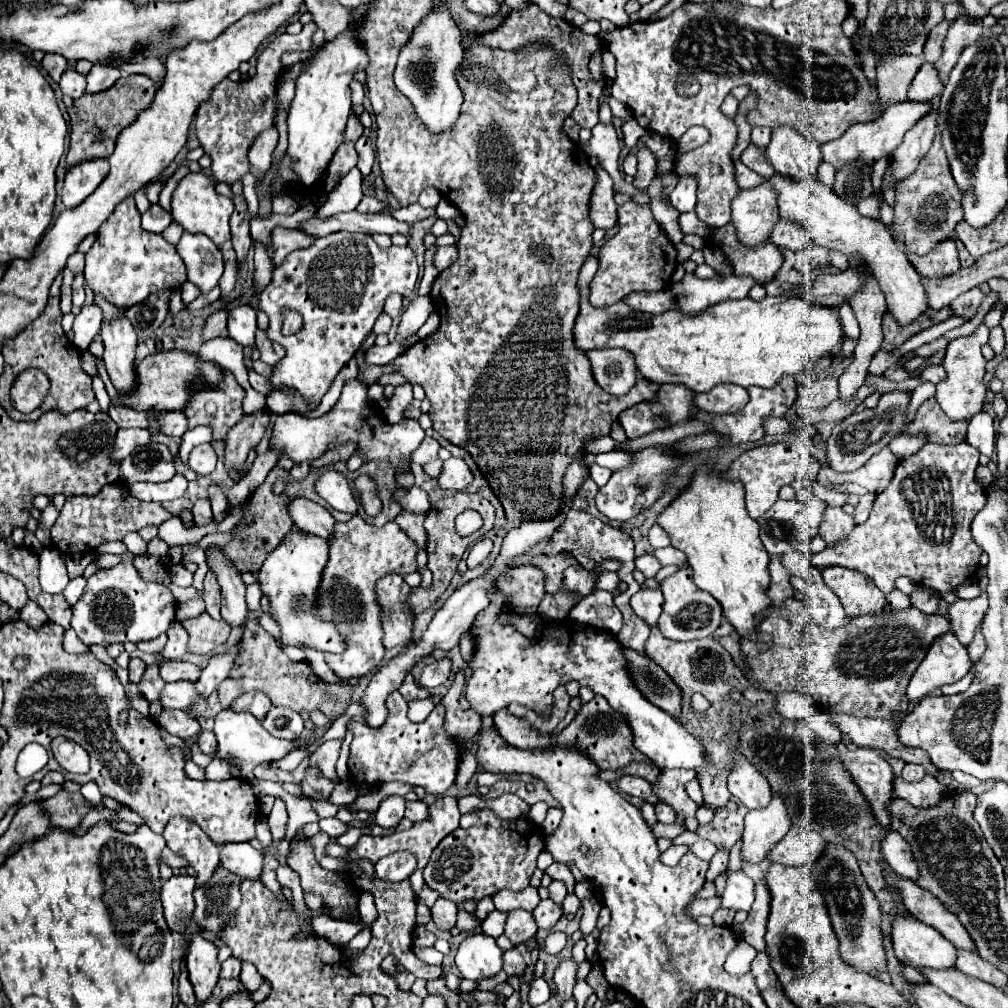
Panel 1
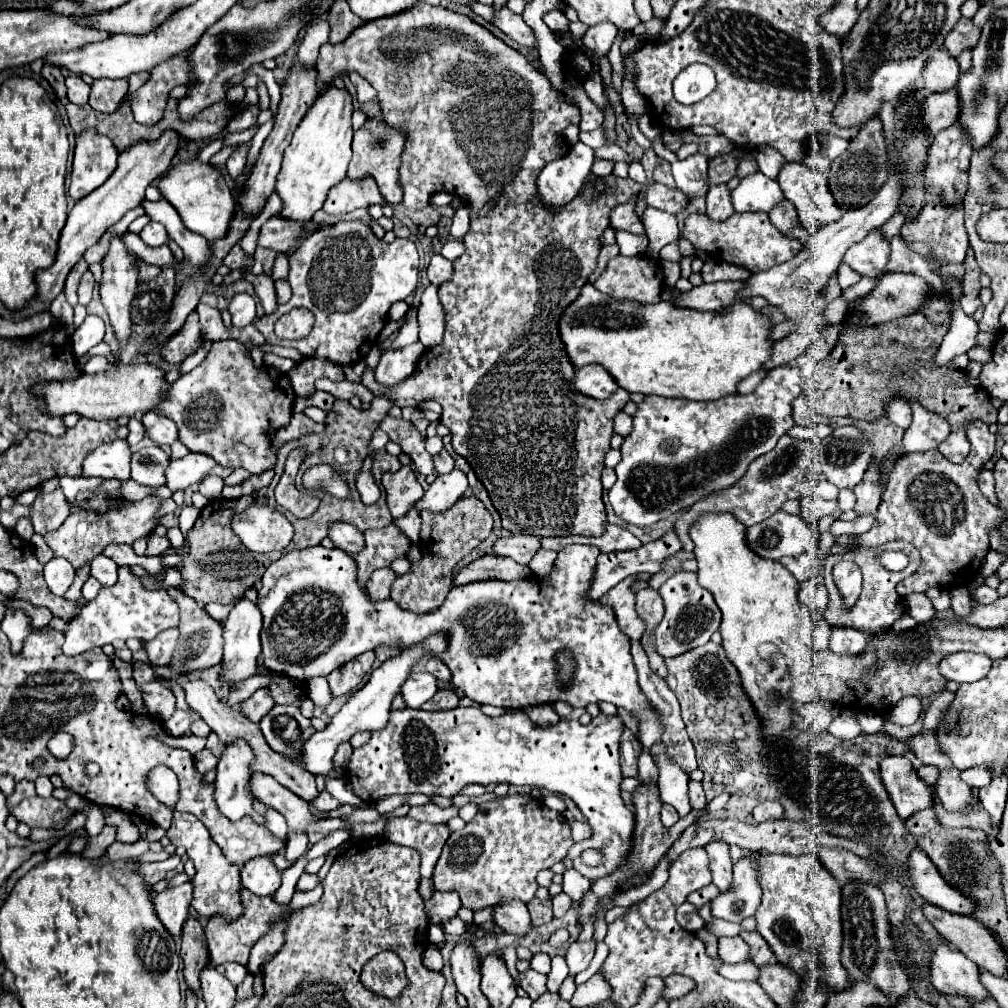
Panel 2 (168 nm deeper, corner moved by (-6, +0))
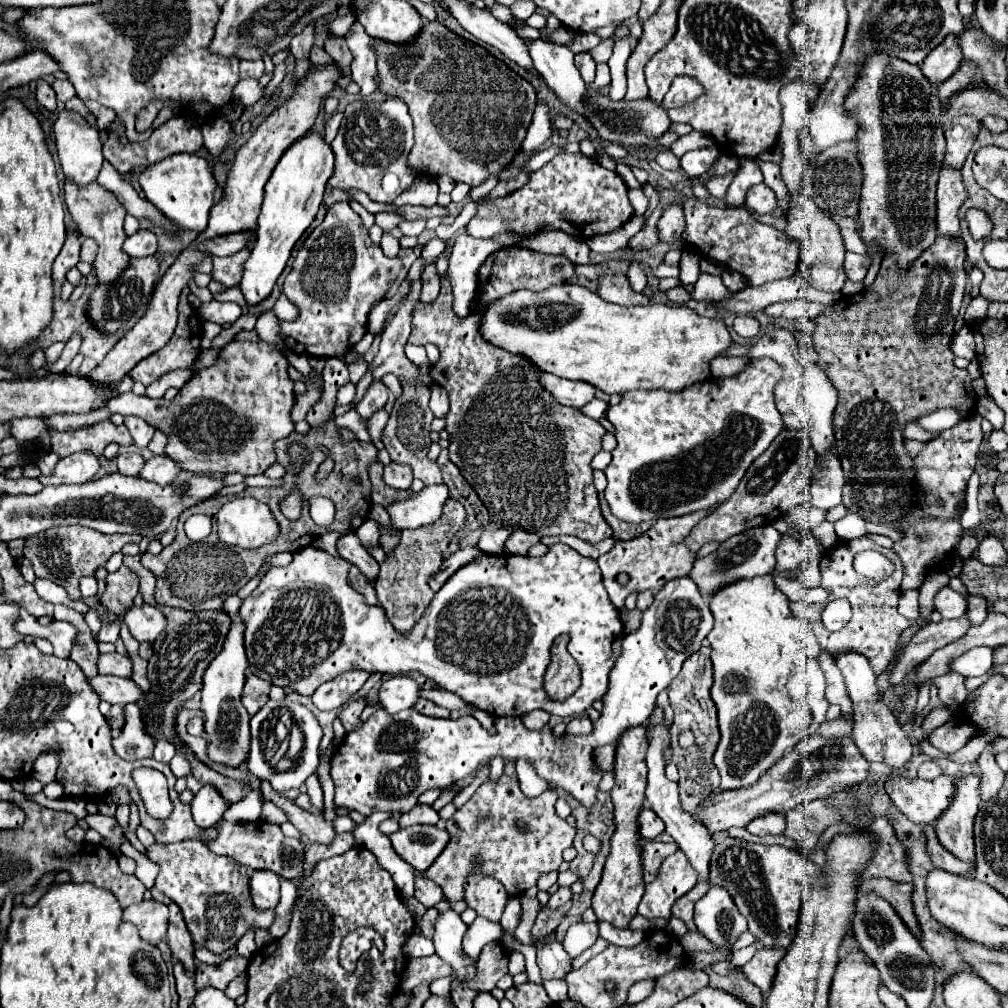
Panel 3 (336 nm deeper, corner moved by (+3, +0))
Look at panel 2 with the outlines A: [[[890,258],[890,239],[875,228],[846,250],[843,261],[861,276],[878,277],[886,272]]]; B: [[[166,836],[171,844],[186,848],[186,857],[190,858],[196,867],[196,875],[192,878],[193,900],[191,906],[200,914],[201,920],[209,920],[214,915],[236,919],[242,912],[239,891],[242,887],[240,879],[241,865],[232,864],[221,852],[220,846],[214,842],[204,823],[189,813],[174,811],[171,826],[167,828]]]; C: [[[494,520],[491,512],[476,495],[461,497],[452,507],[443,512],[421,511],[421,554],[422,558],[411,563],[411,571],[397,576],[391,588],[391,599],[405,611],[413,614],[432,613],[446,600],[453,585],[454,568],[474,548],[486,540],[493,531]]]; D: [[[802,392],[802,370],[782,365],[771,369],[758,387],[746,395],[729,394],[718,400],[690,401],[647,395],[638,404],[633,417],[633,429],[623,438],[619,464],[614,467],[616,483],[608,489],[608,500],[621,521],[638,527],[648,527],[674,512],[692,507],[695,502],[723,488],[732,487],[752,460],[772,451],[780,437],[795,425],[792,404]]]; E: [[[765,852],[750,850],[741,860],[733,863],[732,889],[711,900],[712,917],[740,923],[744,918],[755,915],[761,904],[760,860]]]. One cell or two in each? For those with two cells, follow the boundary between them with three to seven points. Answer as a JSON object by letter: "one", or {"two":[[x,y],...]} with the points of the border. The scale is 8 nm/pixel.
{"A":"one","B":"one","C":"one","D":"one","E":"one"}

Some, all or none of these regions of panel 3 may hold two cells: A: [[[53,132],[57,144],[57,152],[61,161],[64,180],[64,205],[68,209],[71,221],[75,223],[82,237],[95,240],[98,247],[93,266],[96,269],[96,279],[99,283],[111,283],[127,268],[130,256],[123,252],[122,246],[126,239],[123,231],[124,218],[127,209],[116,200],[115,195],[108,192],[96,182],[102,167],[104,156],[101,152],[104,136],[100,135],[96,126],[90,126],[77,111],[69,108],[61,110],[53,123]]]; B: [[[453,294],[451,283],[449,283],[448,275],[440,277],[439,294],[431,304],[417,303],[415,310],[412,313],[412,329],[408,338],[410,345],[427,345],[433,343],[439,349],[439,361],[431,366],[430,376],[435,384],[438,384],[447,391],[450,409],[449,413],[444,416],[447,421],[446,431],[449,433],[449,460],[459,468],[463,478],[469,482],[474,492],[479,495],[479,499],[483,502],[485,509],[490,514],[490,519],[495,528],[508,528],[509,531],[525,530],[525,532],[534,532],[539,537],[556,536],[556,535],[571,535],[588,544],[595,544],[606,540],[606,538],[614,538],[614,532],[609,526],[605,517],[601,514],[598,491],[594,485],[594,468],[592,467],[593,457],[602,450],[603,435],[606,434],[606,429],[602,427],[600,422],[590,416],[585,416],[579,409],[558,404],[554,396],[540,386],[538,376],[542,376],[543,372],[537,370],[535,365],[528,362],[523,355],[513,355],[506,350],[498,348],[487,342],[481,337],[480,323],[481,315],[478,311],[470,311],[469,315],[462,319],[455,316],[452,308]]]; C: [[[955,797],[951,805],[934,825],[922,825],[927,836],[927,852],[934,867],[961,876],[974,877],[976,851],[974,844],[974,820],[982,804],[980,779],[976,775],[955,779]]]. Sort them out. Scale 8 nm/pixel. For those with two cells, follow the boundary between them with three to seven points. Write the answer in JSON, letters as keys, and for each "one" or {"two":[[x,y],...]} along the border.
{"A":{"two":[[66,179],[80,184],[86,184],[92,180],[95,181]]},"B":"one","C":{"two":[[934,825],[935,835],[943,847],[958,859],[974,862]]}}

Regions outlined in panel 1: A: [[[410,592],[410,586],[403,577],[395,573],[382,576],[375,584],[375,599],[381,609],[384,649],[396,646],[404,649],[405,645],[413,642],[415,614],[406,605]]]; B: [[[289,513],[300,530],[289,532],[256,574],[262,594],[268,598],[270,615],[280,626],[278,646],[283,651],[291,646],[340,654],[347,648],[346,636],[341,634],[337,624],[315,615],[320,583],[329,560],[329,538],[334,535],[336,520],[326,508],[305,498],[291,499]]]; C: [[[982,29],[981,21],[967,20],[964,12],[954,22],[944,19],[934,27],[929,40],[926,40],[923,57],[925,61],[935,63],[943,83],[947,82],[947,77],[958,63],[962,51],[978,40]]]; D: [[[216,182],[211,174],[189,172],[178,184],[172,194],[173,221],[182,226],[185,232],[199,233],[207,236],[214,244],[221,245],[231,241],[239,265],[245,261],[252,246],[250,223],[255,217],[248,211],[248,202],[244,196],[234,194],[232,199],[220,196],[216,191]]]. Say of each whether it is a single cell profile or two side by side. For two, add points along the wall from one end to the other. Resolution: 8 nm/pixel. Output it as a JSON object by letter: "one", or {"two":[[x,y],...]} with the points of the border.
{"A":"one","B":{"two":[[299,531],[317,535],[328,541]]},"C":{"two":[[951,23],[943,41],[941,54],[935,62]]},"D":{"two":[[231,199],[234,206],[228,220],[231,240]]}}

